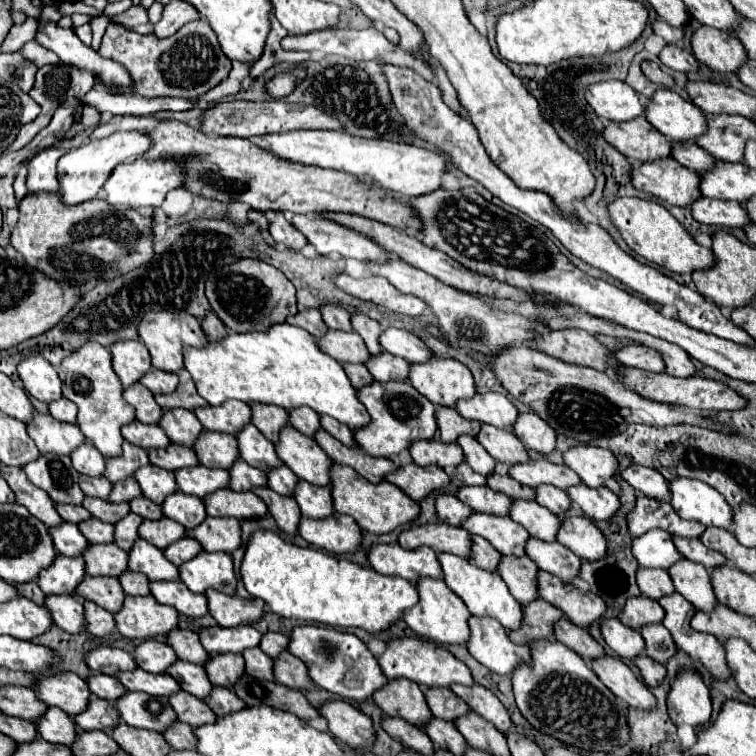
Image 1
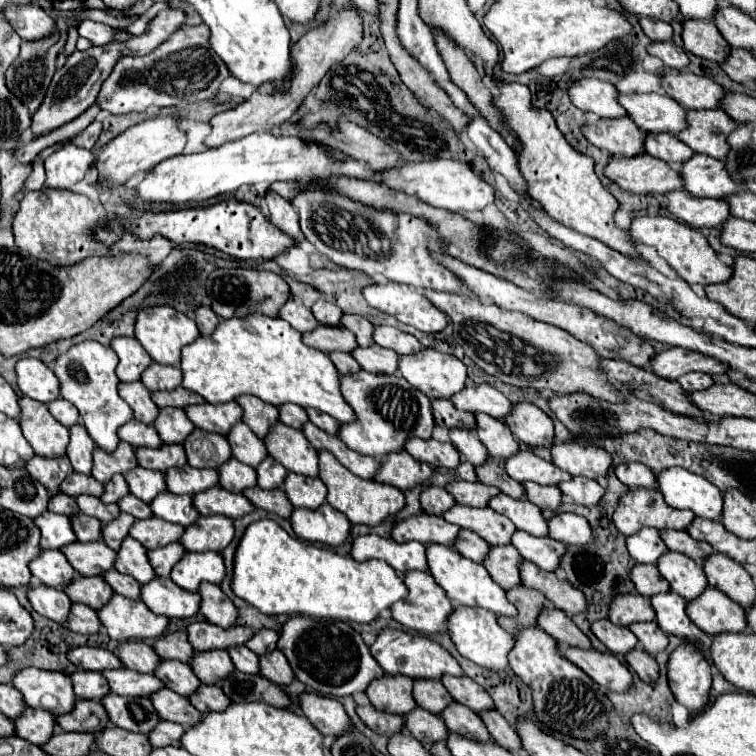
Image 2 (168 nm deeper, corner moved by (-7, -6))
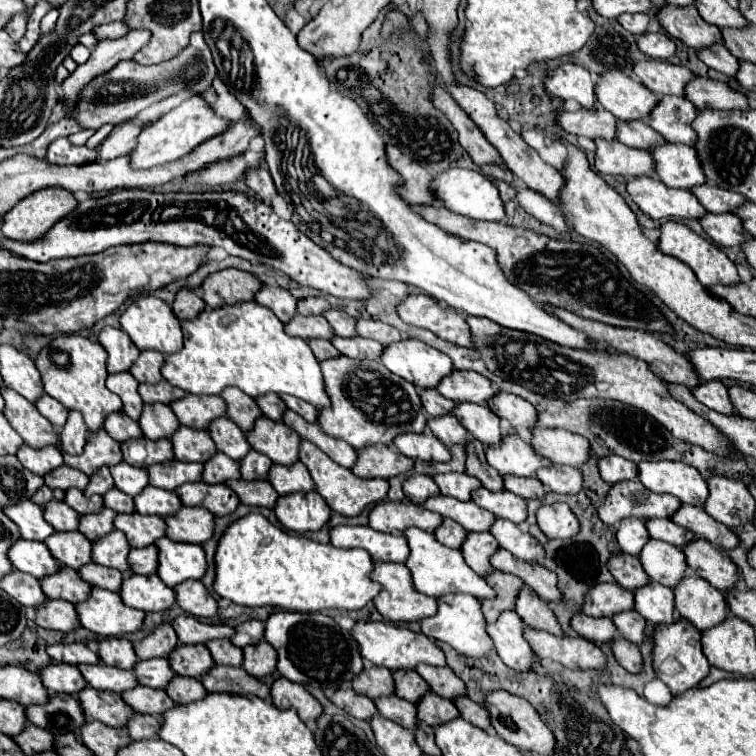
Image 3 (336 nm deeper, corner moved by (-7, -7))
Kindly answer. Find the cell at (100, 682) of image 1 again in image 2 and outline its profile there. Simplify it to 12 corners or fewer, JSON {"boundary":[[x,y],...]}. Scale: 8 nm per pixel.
{"boundary":[[100,672],[68,674],[78,698],[100,700],[108,684]]}

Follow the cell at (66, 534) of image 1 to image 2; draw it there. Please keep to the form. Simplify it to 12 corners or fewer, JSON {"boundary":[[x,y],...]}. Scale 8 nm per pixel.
{"boundary":[[46,510],[36,516],[40,548],[76,542],[68,516]]}

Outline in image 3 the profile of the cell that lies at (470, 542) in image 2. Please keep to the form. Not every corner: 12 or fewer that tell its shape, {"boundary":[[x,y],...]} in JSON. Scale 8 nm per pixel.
{"boundary":[[444,519],[436,539],[460,549],[468,531],[452,519]]}

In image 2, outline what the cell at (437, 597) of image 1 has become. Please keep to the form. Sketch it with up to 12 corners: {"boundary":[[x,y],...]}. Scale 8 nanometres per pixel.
{"boundary":[[404,572],[392,618],[420,634],[446,632],[452,604],[428,572]]}

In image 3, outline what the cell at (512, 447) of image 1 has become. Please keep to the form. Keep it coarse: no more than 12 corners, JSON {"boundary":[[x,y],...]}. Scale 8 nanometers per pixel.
{"boundary":[[458,403],[454,417],[486,447],[498,445],[500,417]]}

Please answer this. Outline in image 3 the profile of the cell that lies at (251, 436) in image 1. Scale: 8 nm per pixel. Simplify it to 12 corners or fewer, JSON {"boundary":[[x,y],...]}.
{"boundary":[[228,417],[208,433],[218,451],[242,461],[252,451],[246,433]]}

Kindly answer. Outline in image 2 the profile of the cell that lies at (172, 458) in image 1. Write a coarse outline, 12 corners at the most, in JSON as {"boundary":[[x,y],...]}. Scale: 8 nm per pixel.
{"boundary":[[180,444],[134,448],[142,468],[158,472],[186,464]]}

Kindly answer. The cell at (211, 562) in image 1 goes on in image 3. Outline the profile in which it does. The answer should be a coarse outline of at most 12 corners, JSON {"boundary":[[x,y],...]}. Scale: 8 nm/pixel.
{"boundary":[[154,543],[158,575],[168,587],[202,579],[208,571],[200,545]]}

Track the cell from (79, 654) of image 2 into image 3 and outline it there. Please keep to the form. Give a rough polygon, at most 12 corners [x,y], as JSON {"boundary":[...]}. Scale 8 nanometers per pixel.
{"boundary":[[84,643],[48,647],[56,663],[96,665],[100,657]]}

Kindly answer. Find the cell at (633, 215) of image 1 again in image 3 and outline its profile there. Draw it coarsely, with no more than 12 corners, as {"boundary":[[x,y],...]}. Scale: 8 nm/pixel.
{"boundary":[[660,225],[658,249],[704,287],[738,283],[736,265],[690,227]]}

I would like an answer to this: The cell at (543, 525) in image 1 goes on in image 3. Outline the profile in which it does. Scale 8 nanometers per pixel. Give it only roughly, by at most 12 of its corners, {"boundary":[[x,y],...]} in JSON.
{"boundary":[[476,489],[472,501],[500,519],[524,523],[526,501],[510,491]]}

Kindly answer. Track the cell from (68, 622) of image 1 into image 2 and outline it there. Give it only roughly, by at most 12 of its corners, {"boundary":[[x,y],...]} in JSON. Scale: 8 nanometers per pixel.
{"boundary":[[36,584],[26,598],[38,614],[66,624],[72,602],[62,590]]}

